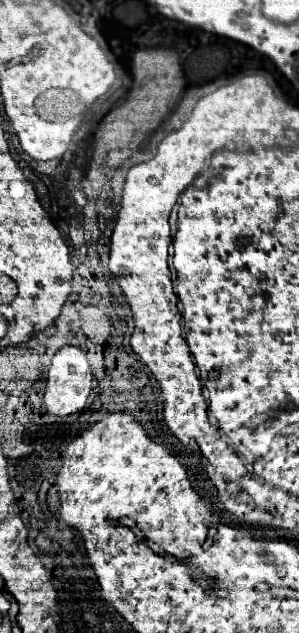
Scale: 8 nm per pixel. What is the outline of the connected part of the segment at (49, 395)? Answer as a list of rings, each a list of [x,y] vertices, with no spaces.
[[[65,345],[51,361],[43,405],[51,415],[71,415],[85,407],[93,375],[85,353],[79,347]]]

